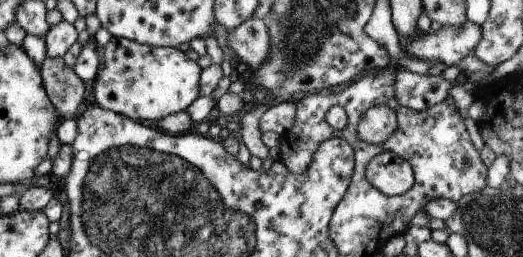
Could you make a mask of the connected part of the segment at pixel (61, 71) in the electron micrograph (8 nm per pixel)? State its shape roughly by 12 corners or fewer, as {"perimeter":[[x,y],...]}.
{"perimeter":[[45,57],[40,76],[57,115],[76,118],[85,82],[62,58]]}

